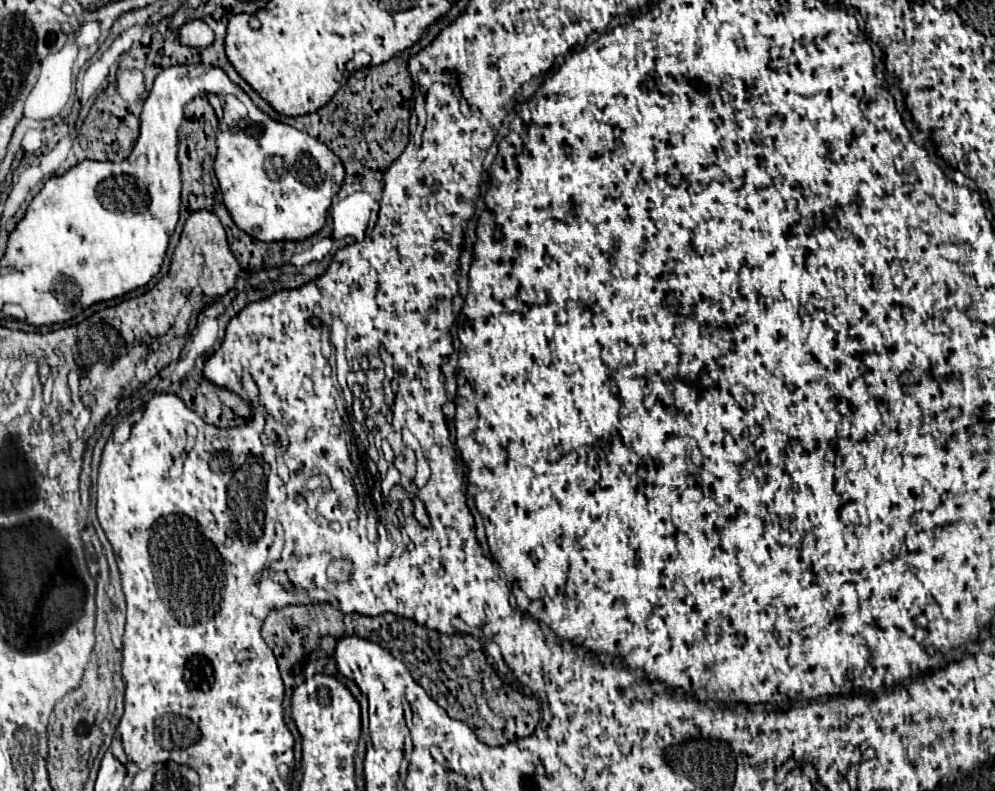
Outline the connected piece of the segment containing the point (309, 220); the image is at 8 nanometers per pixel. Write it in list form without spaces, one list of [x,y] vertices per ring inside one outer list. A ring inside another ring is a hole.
[[[249,99],[245,101],[249,107],[249,129],[239,131],[239,135],[231,135],[227,139],[231,143],[217,143],[215,175],[221,185],[223,203],[235,225],[259,241],[303,241],[325,225],[331,201],[345,179],[345,167],[319,139],[273,121]],[[271,155],[283,157],[287,165],[285,179],[283,173],[275,173],[275,177],[271,177],[265,171],[265,159]]]

